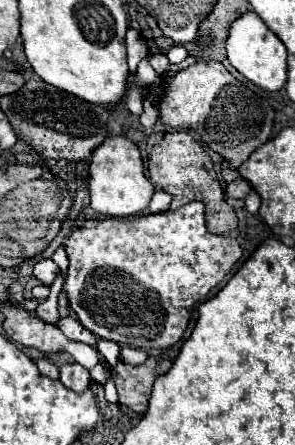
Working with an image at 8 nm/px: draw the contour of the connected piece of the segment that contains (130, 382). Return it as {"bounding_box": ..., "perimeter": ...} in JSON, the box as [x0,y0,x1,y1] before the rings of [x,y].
{"bounding_box":[114,357,170,413],"perimeter":[[[148,357],[142,365],[128,365],[118,361],[114,371],[114,381],[120,397],[120,405],[130,407],[136,413],[144,413],[148,409],[148,399],[152,391],[152,383],[158,375],[170,369],[170,359],[164,357]]]}

